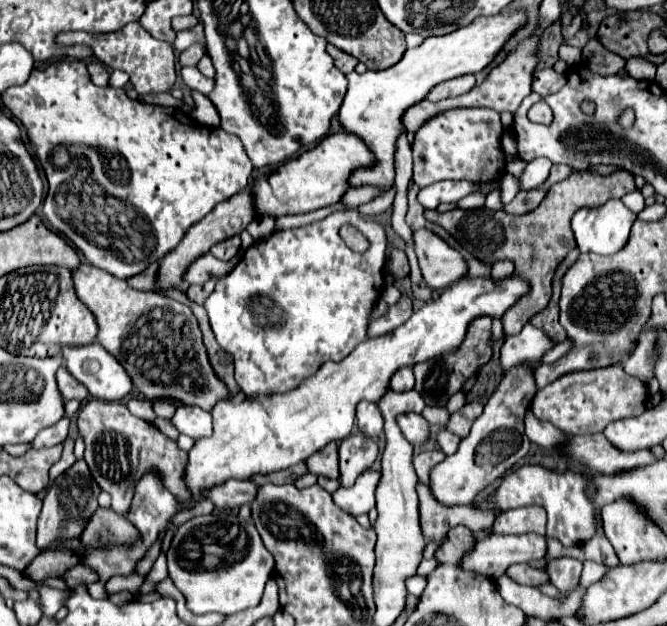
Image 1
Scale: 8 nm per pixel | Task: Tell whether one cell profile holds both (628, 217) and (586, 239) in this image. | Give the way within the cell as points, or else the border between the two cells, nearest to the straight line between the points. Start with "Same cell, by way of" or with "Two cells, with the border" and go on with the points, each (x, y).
Same cell, by way of (602, 235), (593, 242)

